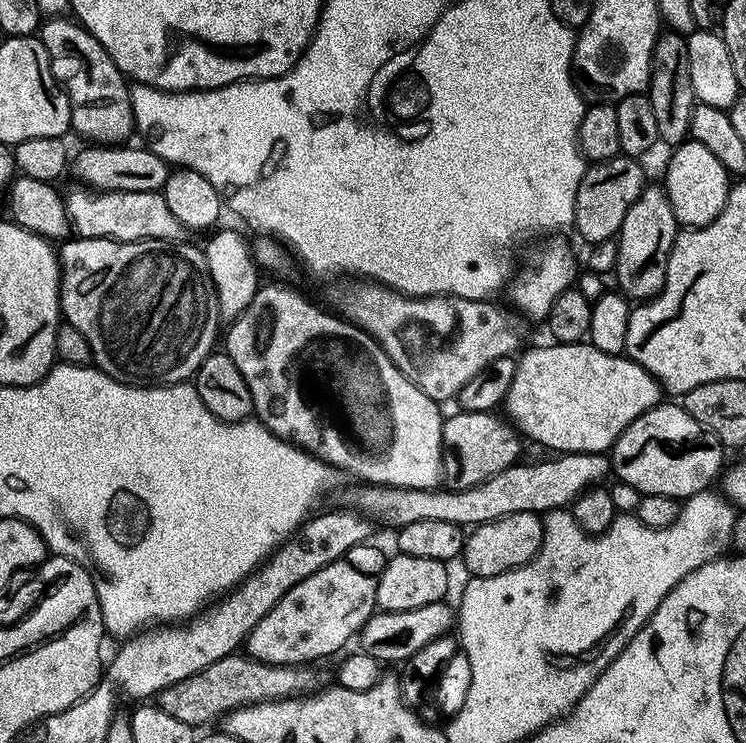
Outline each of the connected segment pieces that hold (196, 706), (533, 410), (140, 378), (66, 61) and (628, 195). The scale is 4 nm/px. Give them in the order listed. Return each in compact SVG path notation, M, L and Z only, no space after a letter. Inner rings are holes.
M233 654L206 666L206 670L198 670L190 678L182 678L182 682L174 682L166 690L162 690L158 697L158 706L166 710L166 714L178 718L178 722L186 722L193 726L200 724L215 725L228 712L241 708L247 704L261 704L263 700L287 700L290 696L311 694L327 685L330 676L315 663L311 664L267 664L261 660L254 660L247 654Z
M548 342L545 348L532 348L526 352L516 361L514 382L510 382L510 390L502 408L521 437L528 439L529 436L534 443L550 448L548 450L551 453L607 453L612 443L622 434L622 430L626 430L626 426L634 422L634 418L661 403L662 389L659 382L642 366L629 360L627 355L606 354L590 342L578 344Z
M68 238L59 245L60 261L60 311L63 319L78 330L92 351L95 367L101 372L121 382L143 382L148 386L163 386L188 382L195 377L202 362L213 352L218 344L216 331L222 328L220 307L214 290L214 282L210 278L210 266L206 266L203 247L195 248L192 244L184 244L175 240L107 240L106 238Z
M67 15L54 16L45 19L38 29L38 39L43 42L52 60L52 73L61 88L68 95L70 102L70 118L72 119L71 131L85 136L85 141L95 142L100 146L120 146L125 143L128 135L133 135L134 121L132 118L132 93L129 81L124 73L118 70L110 54L84 28L84 25Z
M619 155L609 160L601 160L585 167L584 177L578 186L578 194L574 202L574 218L572 224L582 239L589 245L601 244L613 239L622 226L622 218L626 218L626 210L634 206L638 194L646 186L644 168L639 159Z

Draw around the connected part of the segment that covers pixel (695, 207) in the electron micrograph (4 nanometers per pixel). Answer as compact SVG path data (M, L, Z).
M688 138L683 143L675 145L672 157L668 160L668 169L664 172L662 186L668 195L670 206L674 210L677 221L688 228L701 228L724 209L728 201L730 173L724 169L722 162L702 146L702 142Z

